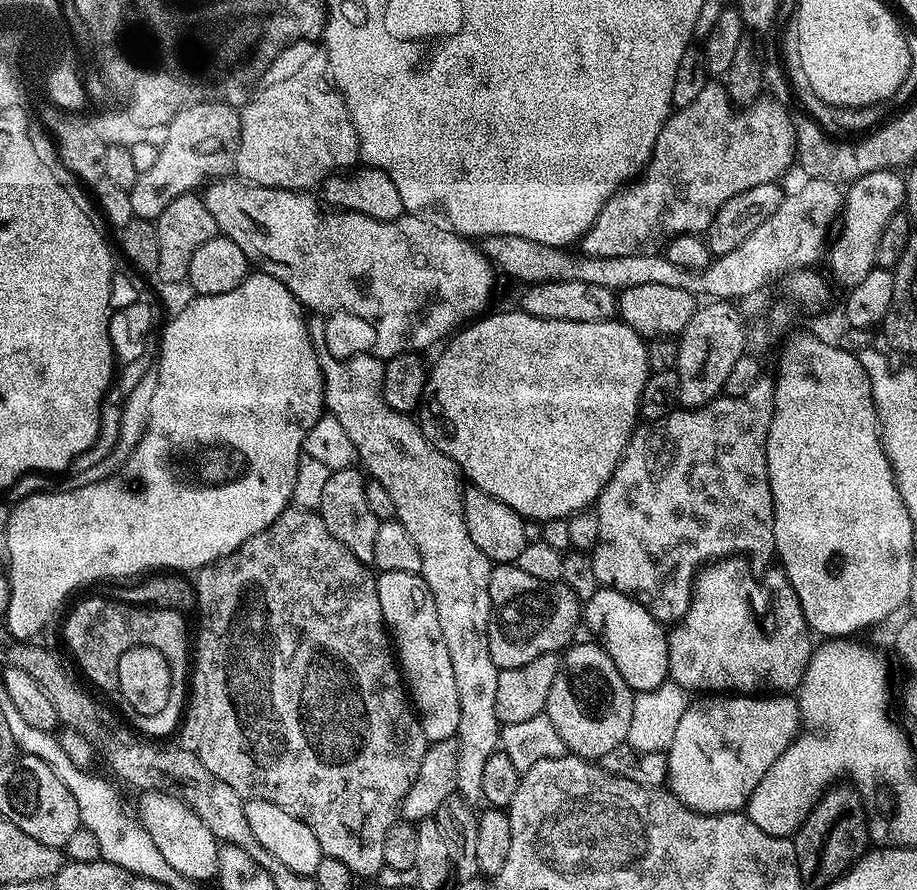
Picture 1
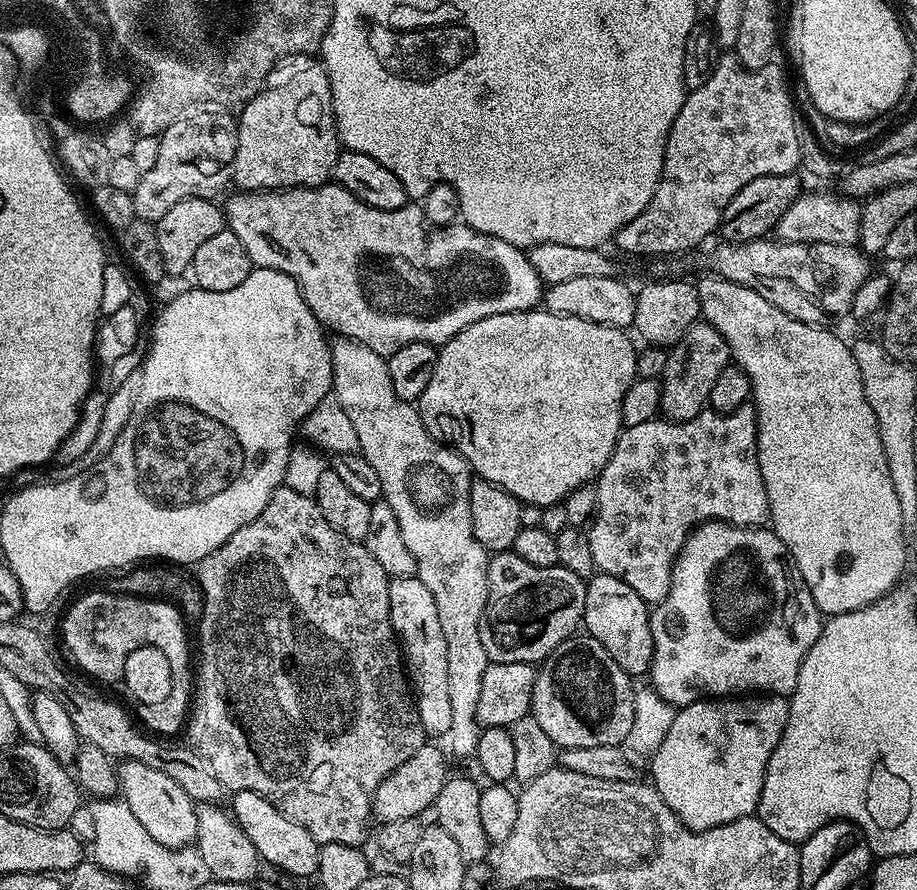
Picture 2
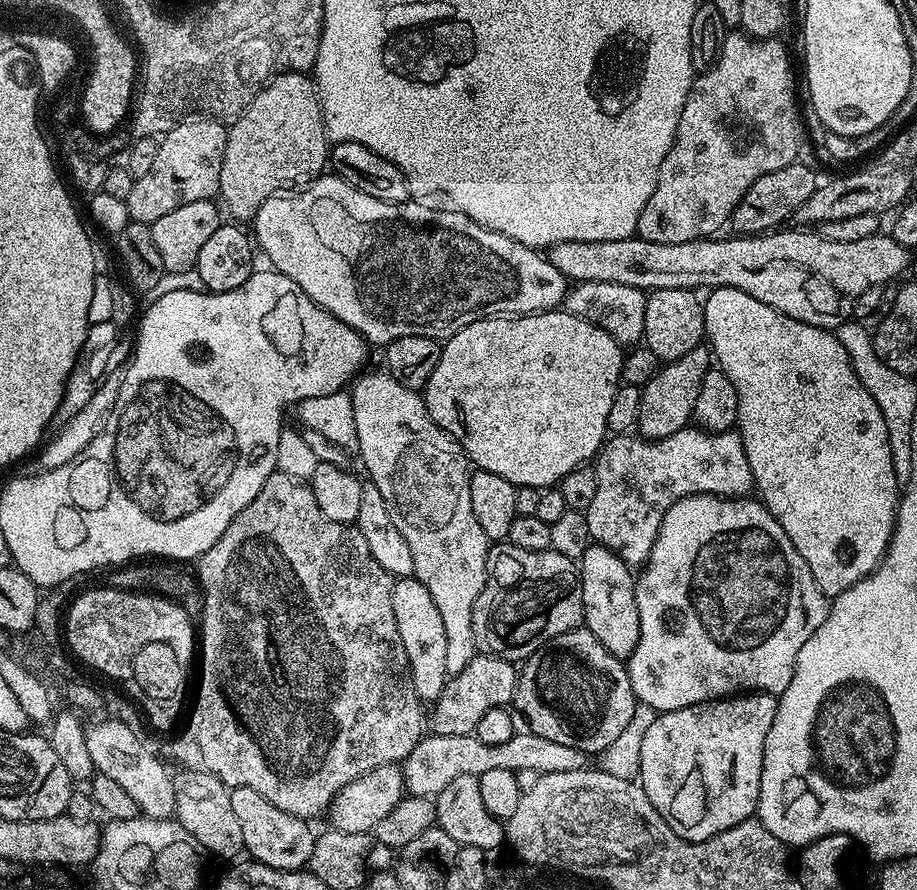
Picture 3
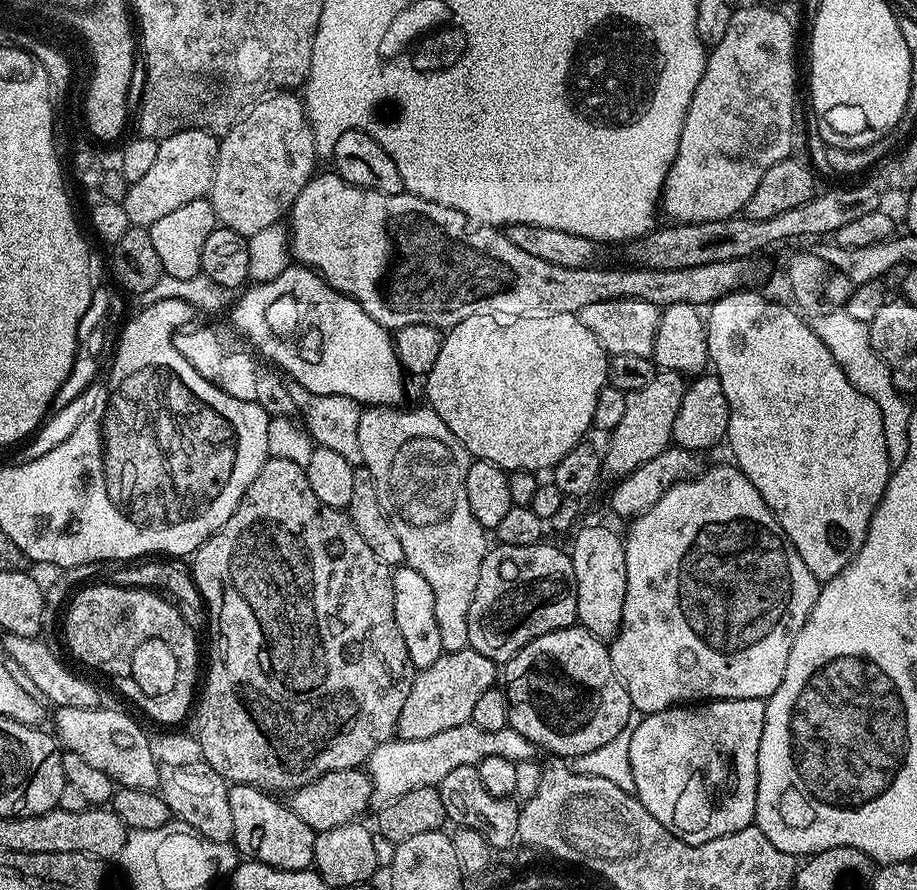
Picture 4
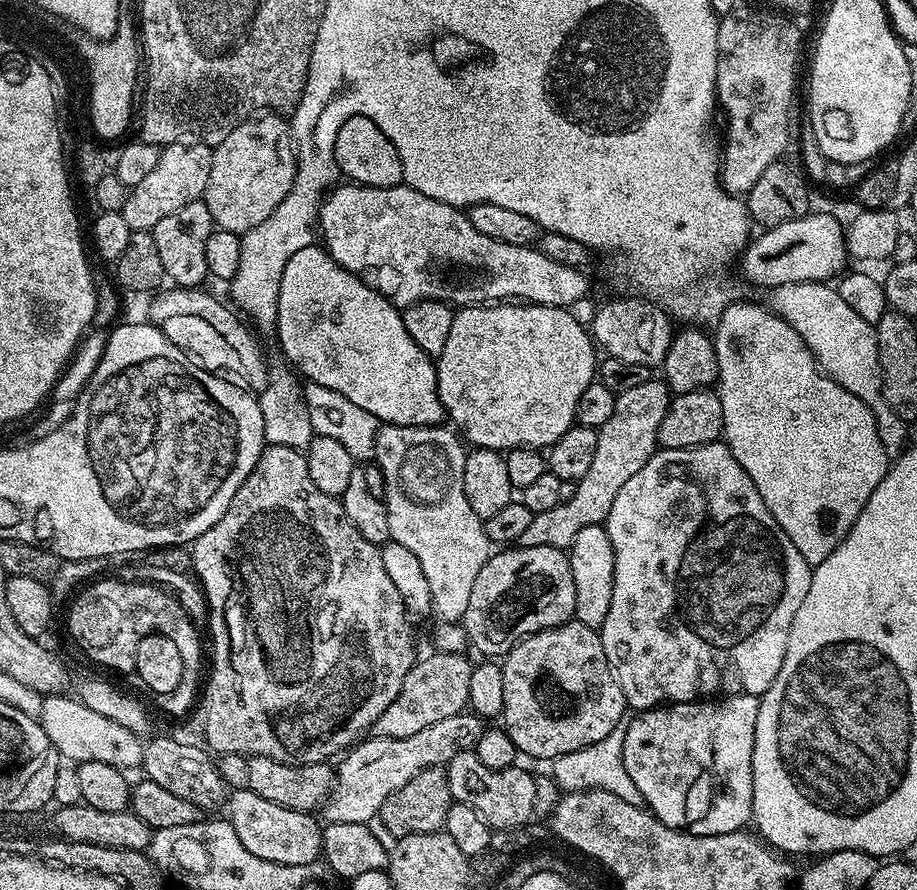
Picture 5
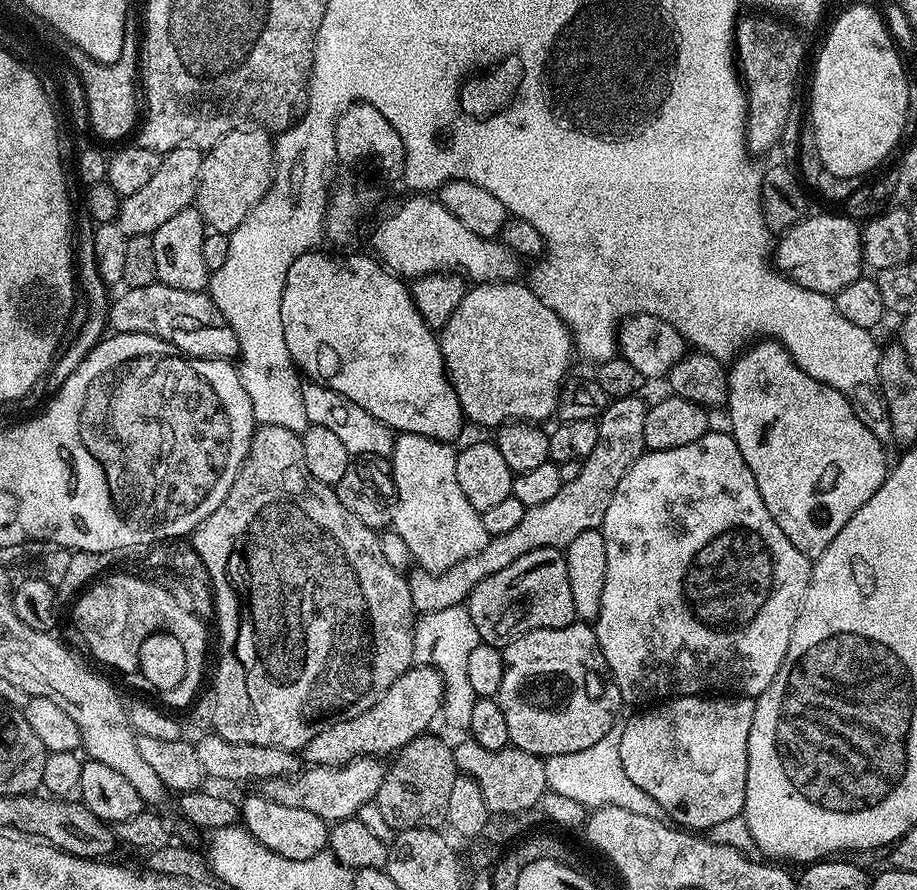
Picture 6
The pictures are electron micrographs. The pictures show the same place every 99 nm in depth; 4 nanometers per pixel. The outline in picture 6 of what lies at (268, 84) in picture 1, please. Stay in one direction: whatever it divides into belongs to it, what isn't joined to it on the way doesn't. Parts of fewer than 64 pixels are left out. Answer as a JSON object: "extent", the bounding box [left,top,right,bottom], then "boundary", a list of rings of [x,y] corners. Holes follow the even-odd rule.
{"extent":[194,128,274,234],"boundary":[[[242,128],[226,134],[218,143],[204,152],[202,178],[194,204],[199,208],[205,225],[211,231],[231,234],[262,202],[272,184],[274,167],[274,140],[262,128]]]}

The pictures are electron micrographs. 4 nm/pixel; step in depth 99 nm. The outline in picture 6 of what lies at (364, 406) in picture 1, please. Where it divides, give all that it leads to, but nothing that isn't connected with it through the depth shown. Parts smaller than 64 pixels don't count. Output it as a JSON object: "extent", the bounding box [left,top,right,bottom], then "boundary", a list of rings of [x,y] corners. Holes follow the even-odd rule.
{"extent":[390,432,490,574],"boundary":[[[409,432],[399,433],[392,445],[390,463],[392,481],[396,487],[396,507],[392,509],[391,527],[406,542],[408,555],[416,560],[425,572],[439,574],[448,572],[455,564],[478,554],[488,545],[490,537],[486,534],[486,526],[482,526],[480,513],[466,502],[466,494],[462,494],[462,486],[458,486],[456,473],[457,449],[451,443],[442,440],[431,440]]]}

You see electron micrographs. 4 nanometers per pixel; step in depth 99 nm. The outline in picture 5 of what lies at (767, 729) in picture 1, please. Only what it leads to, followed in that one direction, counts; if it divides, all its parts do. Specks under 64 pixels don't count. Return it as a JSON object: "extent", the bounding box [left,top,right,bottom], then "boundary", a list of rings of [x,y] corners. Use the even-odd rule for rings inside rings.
{"extent":[622,694,760,836],"boundary":[[[741,694],[637,711],[633,715],[636,717],[626,724],[622,758],[626,774],[638,786],[648,811],[666,826],[695,836],[717,836],[747,829],[752,820],[752,759],[759,709],[760,697]]]}

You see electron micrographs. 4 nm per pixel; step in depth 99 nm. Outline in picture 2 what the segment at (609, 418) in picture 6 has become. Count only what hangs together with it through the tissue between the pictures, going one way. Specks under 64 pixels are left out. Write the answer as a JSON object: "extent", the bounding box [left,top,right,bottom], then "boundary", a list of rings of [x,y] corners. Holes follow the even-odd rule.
{"extent":[660,322,730,420],"boundary":[[[707,322],[689,326],[686,334],[668,352],[668,361],[660,380],[660,410],[665,420],[689,420],[705,411],[714,378],[730,362],[730,353],[722,334]]]}

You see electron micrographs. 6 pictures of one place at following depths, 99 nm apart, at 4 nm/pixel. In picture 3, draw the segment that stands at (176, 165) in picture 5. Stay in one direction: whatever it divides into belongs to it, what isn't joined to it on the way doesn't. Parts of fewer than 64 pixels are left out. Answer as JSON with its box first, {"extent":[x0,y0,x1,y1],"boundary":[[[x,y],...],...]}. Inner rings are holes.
{"extent":[128,118,228,225],"boundary":[[[189,118],[175,124],[158,140],[158,154],[147,174],[133,180],[128,195],[128,214],[135,223],[151,225],[170,210],[186,202],[212,200],[220,191],[222,158],[228,141],[228,128],[219,120]]]}

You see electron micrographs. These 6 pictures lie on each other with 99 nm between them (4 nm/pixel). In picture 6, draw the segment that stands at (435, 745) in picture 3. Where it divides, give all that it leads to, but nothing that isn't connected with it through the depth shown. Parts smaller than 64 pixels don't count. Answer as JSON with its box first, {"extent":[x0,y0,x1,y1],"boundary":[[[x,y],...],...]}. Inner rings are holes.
{"extent":[258,756,385,822],"boundary":[[[360,756],[349,764],[339,764],[337,768],[318,764],[305,767],[293,776],[270,778],[259,785],[258,792],[270,798],[270,802],[279,802],[282,806],[298,806],[298,810],[310,810],[310,814],[318,814],[318,818],[329,822],[350,820],[359,813],[362,806],[375,801],[385,771],[385,765],[377,757]]]}

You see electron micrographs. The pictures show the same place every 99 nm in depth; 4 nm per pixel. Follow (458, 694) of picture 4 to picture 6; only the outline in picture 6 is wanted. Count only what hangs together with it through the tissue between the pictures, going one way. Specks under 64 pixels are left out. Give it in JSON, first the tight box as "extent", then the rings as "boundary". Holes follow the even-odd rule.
{"extent":[302,666,444,768],"boundary":[[[413,666],[407,668],[370,706],[349,720],[343,720],[324,728],[302,750],[302,756],[309,765],[321,764],[337,768],[339,764],[349,764],[360,756],[384,757],[386,752],[395,754],[406,747],[415,736],[423,736],[429,731],[432,719],[437,719],[444,699],[444,679],[434,668]]]}

